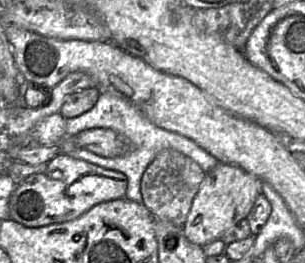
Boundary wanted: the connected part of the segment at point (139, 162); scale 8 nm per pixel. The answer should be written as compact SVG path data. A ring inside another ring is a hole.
M102 91L92 109L71 119L66 119L66 136L74 136L78 133L95 128L108 128L122 135L129 144L129 150L118 157L104 157L93 152L78 148L65 154L85 160L105 169L115 170L125 174L127 188L125 198L142 203L141 178L156 155L166 149L178 151L194 160L205 172L212 170L219 161L210 153L201 148L193 140L175 132L168 131L152 123L137 107L125 98L111 91Z

